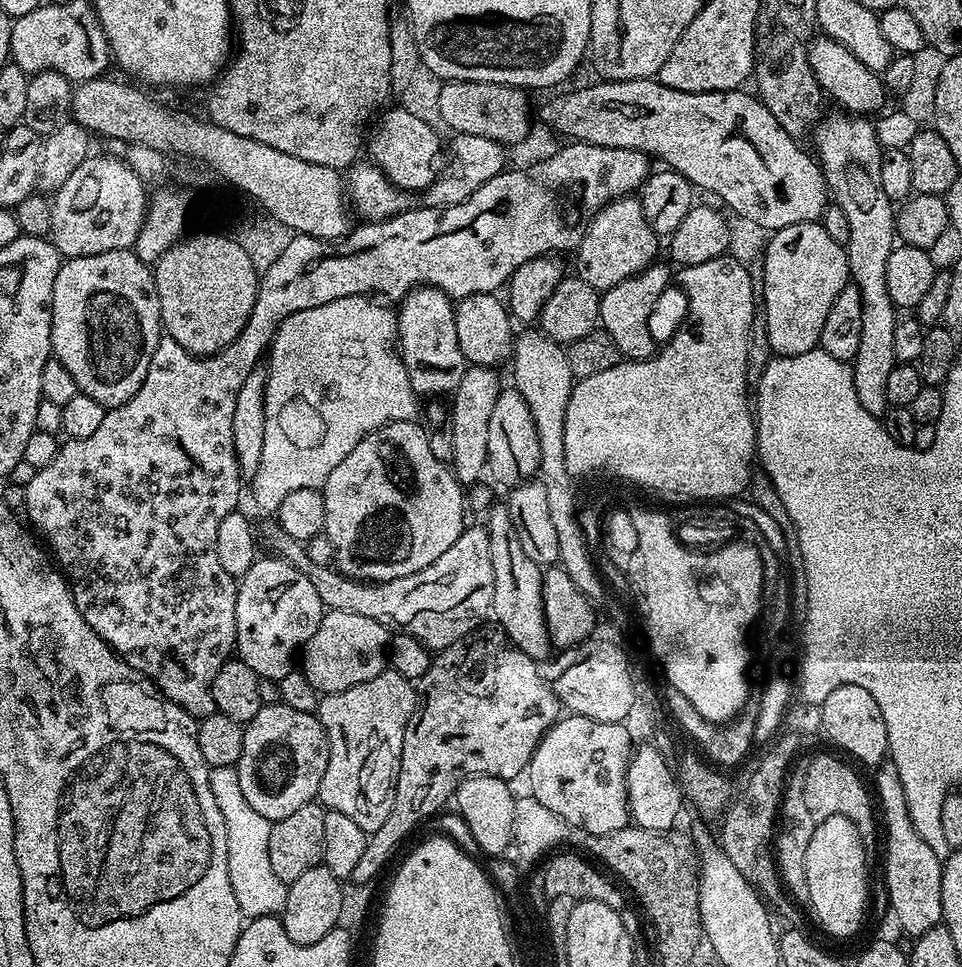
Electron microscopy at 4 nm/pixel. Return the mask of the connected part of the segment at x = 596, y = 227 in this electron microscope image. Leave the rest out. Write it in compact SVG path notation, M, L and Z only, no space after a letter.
M632 194L620 196L617 200L610 200L589 222L586 234L580 238L580 246L574 252L574 272L598 290L618 286L618 282L626 282L626 278L650 267L657 259L659 248L662 248L661 237L650 230L650 222L646 222L646 214L642 214L639 199Z

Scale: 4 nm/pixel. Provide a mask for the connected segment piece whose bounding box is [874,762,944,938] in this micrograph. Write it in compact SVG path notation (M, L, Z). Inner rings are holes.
M885 762L875 772L874 796L882 817L882 832L888 835L884 840L884 880L888 883L888 900L892 903L890 912L897 916L903 935L915 938L937 927L944 918L940 870L942 856L941 853L930 850L930 846L926 846L926 842L922 840L922 834L914 830L914 822L910 822L910 810L906 806L902 778L898 776L895 766Z

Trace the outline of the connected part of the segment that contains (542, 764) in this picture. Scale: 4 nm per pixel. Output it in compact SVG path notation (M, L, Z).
M565 715L552 725L547 734L540 739L534 750L532 760L526 769L527 791L542 806L547 806L558 814L573 829L581 828L592 838L600 834L610 834L610 830L629 827L628 814L628 762L634 751L634 736L624 728L623 723L607 724L594 722L585 716Z

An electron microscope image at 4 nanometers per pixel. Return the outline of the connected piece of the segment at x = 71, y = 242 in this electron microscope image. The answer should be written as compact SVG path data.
M90 154L66 178L66 182L57 188L52 200L52 231L50 239L60 251L61 257L89 256L90 254L106 254L106 250L122 250L135 245L138 234L142 230L144 215L148 209L149 193L144 193L145 181L141 180L130 165L120 161L118 157L107 154Z

